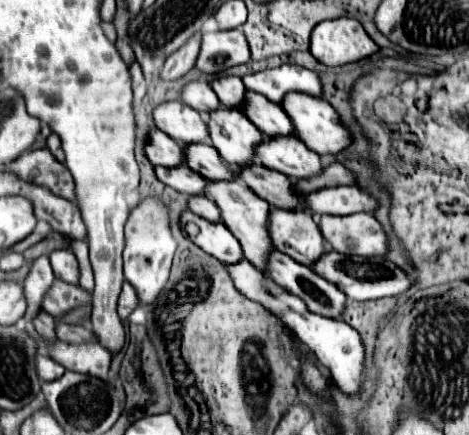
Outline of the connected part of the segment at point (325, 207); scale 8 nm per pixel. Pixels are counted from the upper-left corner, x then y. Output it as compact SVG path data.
M354 185L328 187L306 195L306 209L312 215L350 215L360 211L372 211L374 207L376 201Z

